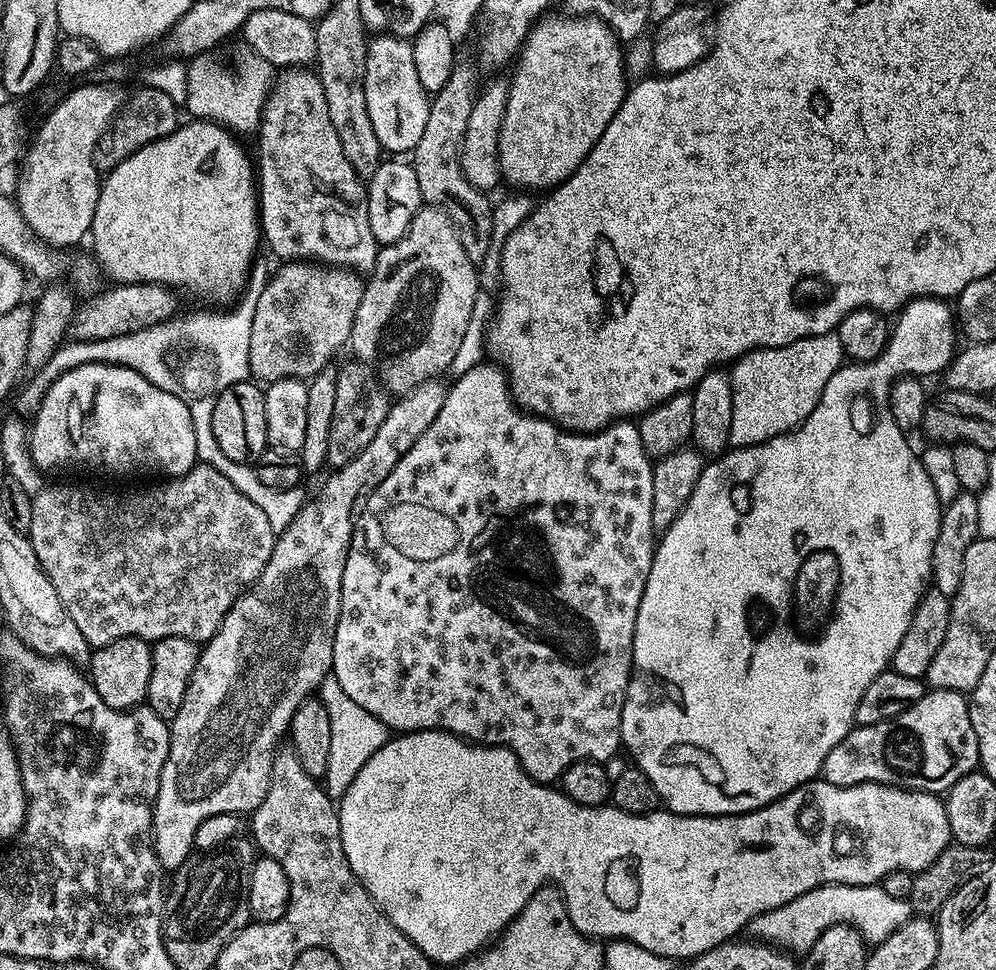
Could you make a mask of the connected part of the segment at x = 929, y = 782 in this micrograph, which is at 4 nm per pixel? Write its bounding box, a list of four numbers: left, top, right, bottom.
[823,690,980,793]

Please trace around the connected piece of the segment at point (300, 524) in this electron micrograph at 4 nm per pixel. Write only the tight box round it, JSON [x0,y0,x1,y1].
[152,378,448,869]

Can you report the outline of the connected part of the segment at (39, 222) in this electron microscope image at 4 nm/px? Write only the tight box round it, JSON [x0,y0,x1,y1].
[14,82,126,250]

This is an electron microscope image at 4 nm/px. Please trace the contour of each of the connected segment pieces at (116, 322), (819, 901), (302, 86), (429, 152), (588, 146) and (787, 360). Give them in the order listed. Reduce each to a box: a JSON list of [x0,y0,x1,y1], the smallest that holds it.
[[70,283,177,340],[746,884,913,954],[258,67,378,274],[410,58,494,266],[496,15,626,190],[729,332,845,448]]

